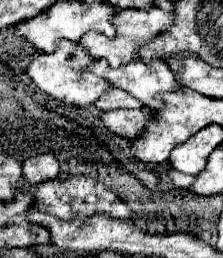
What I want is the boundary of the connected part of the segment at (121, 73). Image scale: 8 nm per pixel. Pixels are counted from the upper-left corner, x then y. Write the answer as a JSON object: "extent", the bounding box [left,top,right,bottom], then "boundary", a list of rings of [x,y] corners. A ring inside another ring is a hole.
{"extent":[90,60,182,110],"boundary":[[[94,60],[90,72],[108,80],[112,86],[116,84],[116,88],[130,92],[152,110],[164,108],[164,102],[158,98],[158,94],[182,90],[178,80],[174,78],[174,72],[162,60],[152,60],[150,64],[134,60],[132,64],[120,68],[110,68],[106,60]]]}

